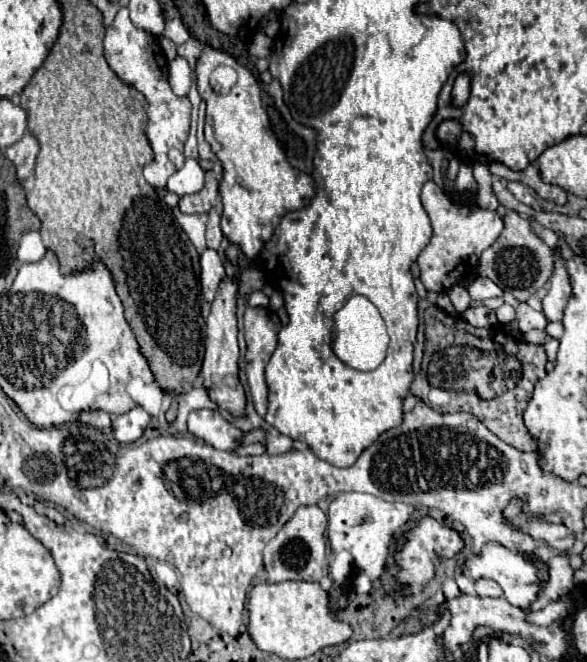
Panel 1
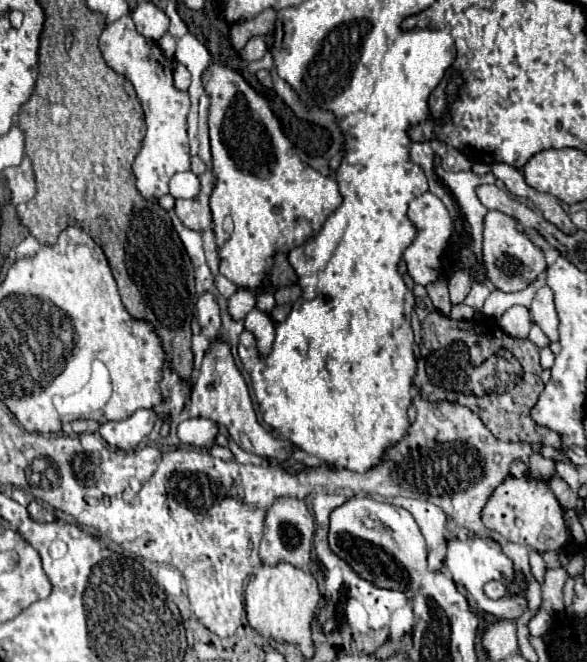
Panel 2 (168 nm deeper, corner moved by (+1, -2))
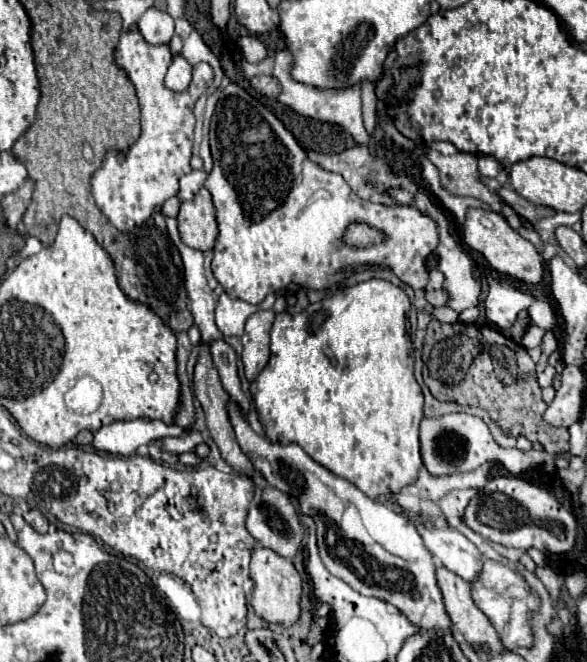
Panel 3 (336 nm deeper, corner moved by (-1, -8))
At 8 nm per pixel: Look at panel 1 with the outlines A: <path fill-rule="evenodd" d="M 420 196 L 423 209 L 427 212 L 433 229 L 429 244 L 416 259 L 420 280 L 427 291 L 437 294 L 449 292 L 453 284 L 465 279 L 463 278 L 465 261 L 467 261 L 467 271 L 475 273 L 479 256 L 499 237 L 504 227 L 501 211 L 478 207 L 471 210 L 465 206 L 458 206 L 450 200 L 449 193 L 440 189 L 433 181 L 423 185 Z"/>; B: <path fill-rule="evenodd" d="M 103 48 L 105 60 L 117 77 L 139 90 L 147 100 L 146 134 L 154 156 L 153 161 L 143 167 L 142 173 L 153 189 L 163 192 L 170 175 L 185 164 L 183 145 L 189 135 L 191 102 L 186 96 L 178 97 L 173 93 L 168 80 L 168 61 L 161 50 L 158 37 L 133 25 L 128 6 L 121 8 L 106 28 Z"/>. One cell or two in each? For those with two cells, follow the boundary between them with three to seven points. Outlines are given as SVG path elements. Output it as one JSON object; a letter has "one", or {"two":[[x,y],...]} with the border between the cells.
{"A":"one","B":"one"}

